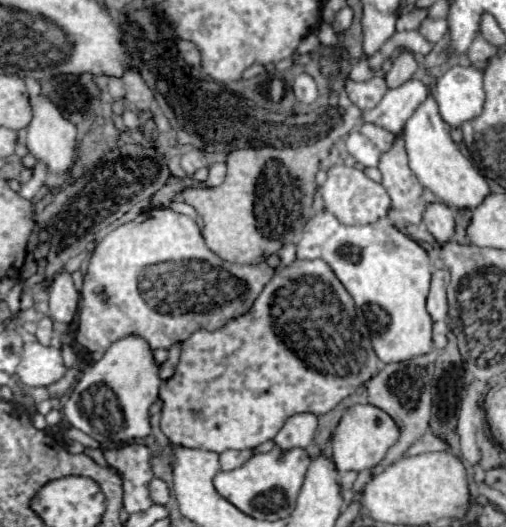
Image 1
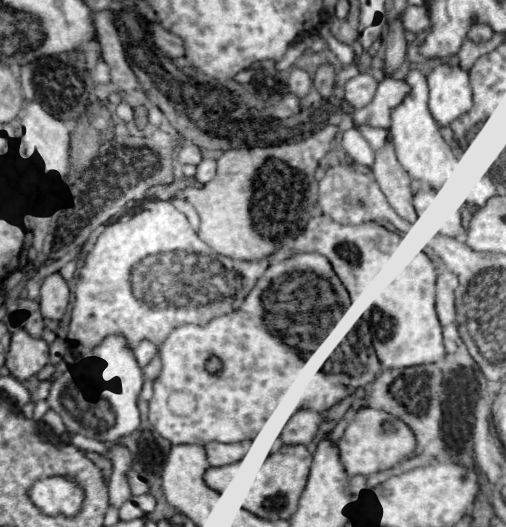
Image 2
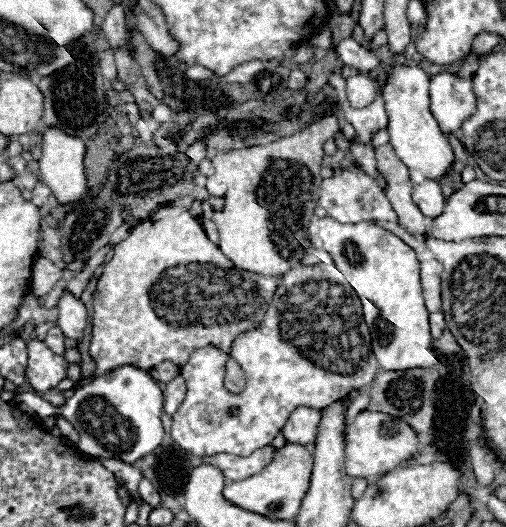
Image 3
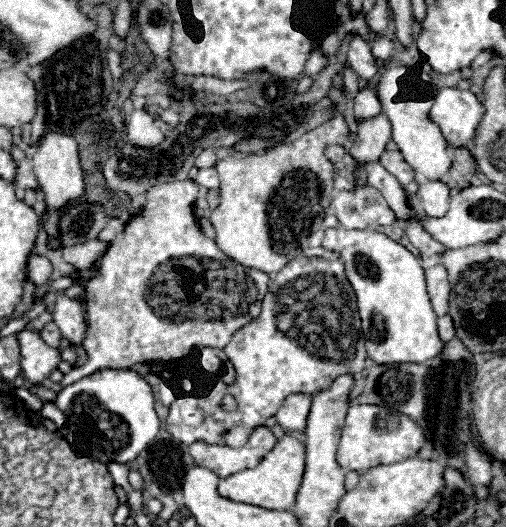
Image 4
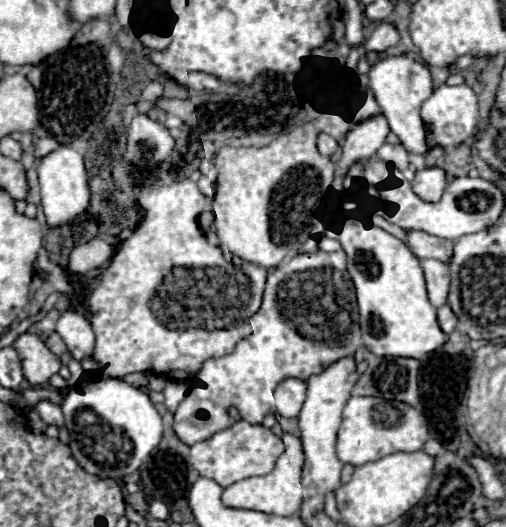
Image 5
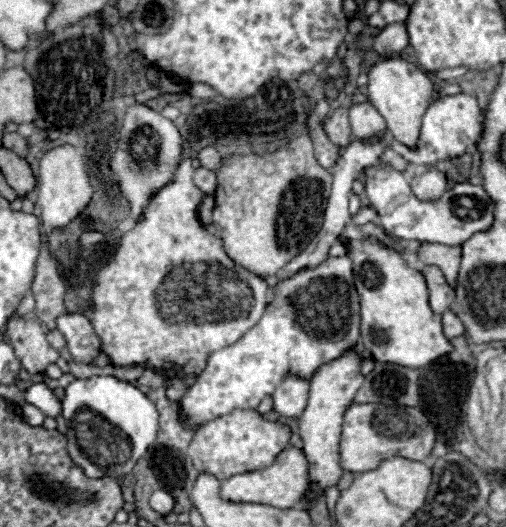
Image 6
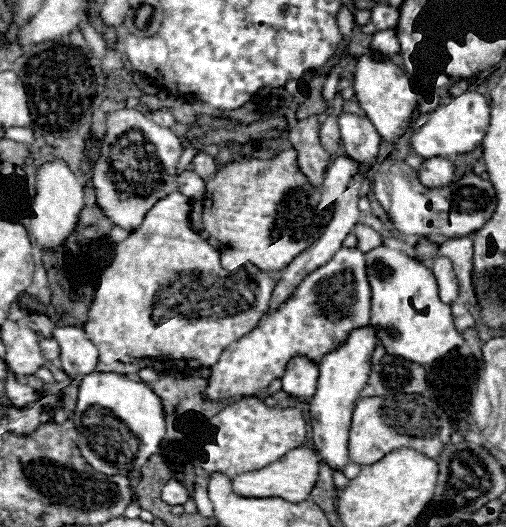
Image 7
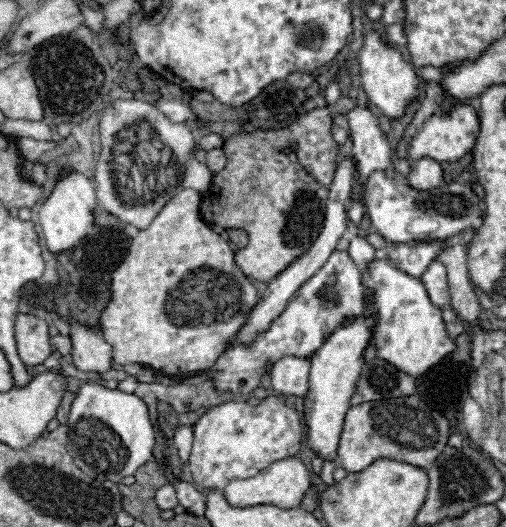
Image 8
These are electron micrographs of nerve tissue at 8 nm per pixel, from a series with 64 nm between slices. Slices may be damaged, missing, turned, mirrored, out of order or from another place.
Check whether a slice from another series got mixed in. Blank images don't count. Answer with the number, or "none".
none

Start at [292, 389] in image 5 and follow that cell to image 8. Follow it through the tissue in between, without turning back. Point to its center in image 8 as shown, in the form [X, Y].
[290, 376]

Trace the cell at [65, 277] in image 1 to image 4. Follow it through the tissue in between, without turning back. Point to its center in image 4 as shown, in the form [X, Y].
[68, 315]

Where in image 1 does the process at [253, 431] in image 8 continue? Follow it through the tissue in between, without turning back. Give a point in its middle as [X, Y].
[231, 460]

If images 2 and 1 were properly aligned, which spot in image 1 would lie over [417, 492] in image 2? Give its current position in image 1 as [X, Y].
[404, 484]

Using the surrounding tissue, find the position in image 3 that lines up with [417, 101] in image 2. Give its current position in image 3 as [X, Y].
[420, 100]

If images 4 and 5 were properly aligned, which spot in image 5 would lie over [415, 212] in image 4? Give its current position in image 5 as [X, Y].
[413, 205]

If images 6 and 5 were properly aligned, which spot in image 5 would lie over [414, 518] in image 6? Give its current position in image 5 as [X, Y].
[412, 511]

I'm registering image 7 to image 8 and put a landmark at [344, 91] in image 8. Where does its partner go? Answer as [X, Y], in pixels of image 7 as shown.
[335, 98]

